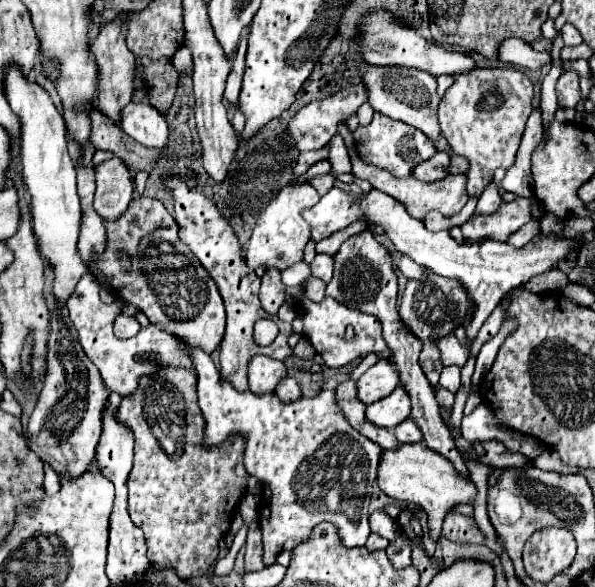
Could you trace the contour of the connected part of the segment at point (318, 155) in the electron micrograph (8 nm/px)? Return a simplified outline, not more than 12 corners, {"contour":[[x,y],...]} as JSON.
{"contour":[[325,149],[301,152],[293,175],[301,176],[313,164],[326,160]]}

